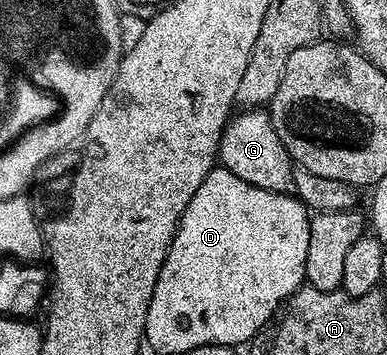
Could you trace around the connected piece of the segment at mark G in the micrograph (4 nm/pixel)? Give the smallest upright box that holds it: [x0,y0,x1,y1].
[218,108,295,194]

